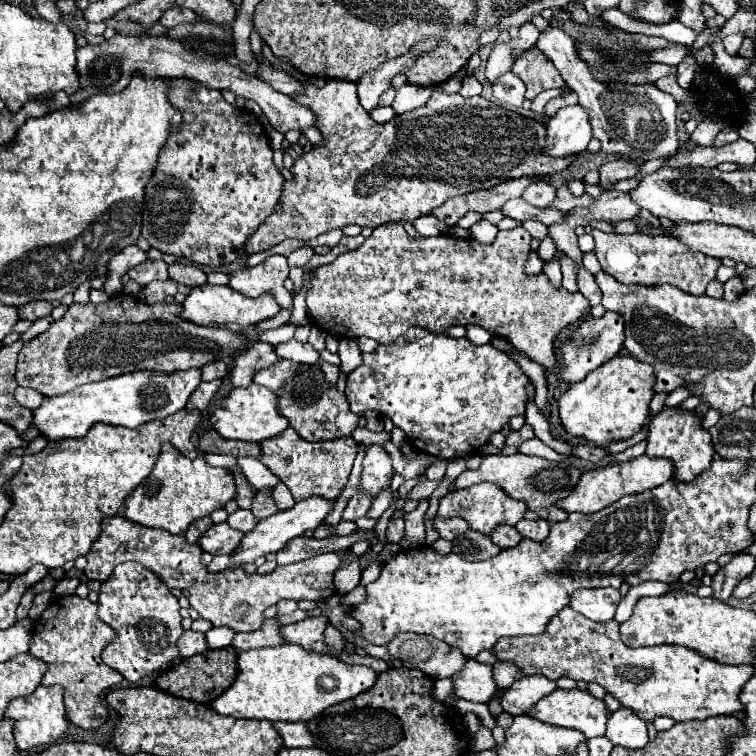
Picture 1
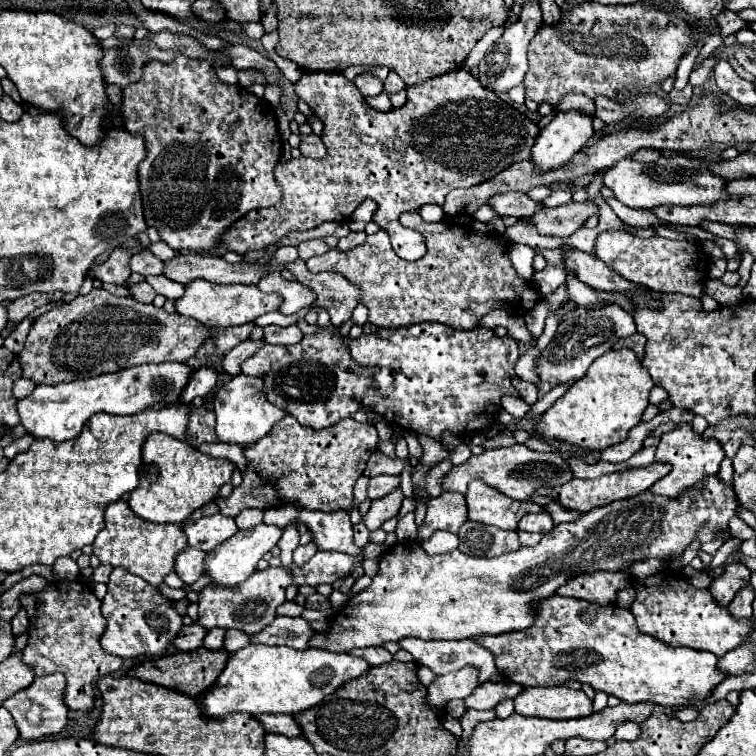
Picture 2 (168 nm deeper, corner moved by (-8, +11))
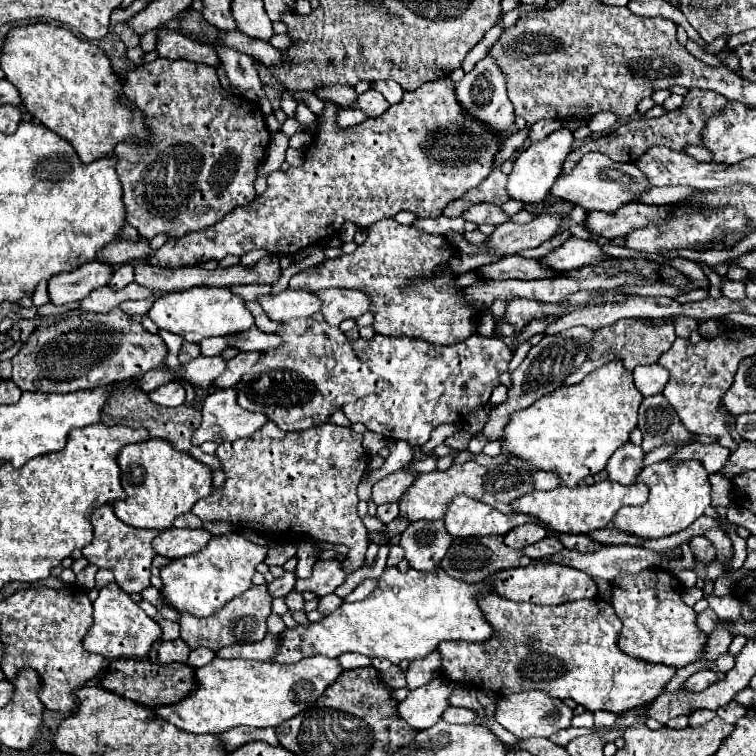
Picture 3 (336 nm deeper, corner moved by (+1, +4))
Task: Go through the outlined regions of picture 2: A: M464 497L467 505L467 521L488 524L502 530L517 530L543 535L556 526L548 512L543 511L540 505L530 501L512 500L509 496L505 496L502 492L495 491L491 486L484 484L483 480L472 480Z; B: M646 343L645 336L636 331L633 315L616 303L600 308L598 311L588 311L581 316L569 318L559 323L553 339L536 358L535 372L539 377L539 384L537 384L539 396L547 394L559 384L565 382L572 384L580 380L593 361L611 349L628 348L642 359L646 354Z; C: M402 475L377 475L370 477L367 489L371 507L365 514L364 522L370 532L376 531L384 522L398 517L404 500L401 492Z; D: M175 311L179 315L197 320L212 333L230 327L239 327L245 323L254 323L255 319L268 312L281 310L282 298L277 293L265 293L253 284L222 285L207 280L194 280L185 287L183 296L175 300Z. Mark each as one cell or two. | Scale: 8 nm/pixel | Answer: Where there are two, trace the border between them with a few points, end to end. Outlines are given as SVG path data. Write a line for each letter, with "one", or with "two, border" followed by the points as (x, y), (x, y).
A: two, border (542, 511), (527, 513), (517, 523), (517, 529)
B: two, border (636, 331), (621, 337), (612, 348)
C: two, border (400, 487), (385, 495), (371, 501)
D: one

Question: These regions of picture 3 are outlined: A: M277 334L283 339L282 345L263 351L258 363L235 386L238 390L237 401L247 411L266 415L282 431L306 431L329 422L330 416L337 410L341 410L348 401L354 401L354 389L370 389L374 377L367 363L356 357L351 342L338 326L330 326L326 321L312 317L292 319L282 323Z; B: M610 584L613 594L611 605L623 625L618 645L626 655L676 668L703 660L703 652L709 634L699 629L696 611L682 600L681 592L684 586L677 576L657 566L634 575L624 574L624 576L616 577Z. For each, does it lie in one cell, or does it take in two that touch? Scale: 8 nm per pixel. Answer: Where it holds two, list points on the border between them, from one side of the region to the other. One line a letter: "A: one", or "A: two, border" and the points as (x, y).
A: one
B: one

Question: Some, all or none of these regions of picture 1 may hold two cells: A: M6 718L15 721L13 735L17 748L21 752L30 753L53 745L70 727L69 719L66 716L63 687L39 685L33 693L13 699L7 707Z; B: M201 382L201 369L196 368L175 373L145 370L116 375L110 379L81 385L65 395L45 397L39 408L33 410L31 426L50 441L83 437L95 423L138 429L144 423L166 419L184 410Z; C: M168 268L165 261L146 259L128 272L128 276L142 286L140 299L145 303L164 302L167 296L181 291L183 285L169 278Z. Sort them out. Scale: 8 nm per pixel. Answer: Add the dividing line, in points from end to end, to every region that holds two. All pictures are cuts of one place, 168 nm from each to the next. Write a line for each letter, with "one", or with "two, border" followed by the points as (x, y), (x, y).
A: one
B: one
C: two, border (169, 279), (151, 281), (142, 286)

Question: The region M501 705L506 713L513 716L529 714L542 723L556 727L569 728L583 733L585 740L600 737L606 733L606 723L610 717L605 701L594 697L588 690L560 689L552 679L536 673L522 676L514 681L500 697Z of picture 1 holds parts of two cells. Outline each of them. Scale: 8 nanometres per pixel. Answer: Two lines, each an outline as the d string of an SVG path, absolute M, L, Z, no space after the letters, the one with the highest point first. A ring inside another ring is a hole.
M536 673L522 676L506 688L501 698L501 705L506 713L513 716L528 714L540 699L556 691L557 683Z
M560 689L543 697L528 712L531 717L539 719L542 723L555 725L556 727L569 728L583 733L585 740L600 737L606 733L606 723L610 717L609 709L605 701L594 697L588 690Z

